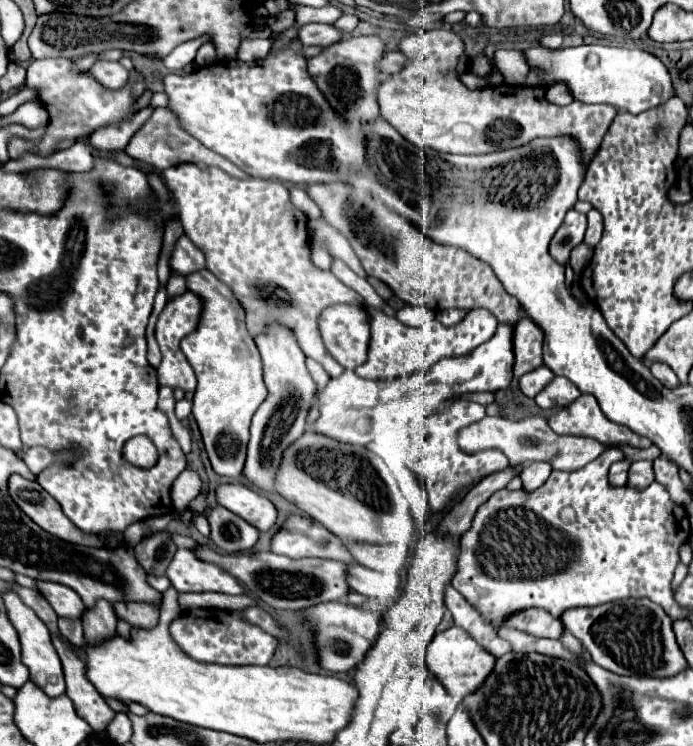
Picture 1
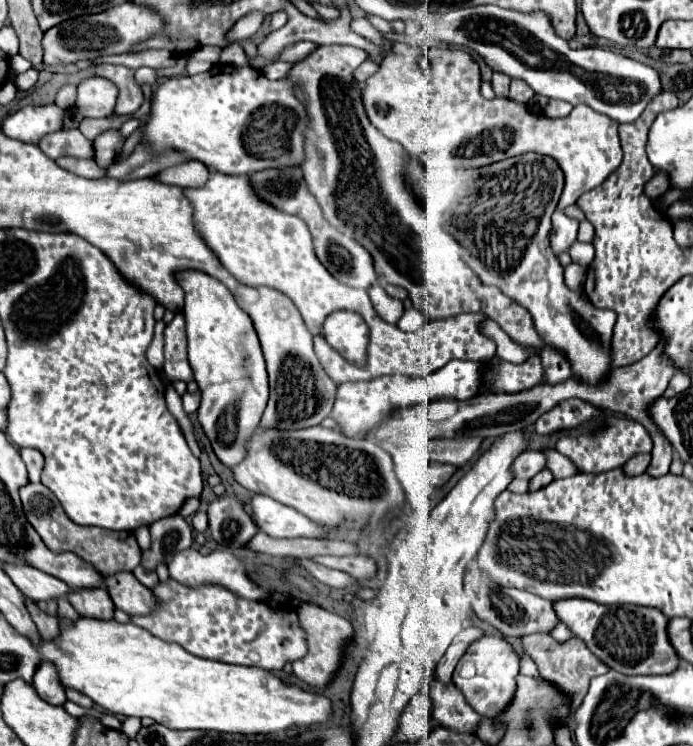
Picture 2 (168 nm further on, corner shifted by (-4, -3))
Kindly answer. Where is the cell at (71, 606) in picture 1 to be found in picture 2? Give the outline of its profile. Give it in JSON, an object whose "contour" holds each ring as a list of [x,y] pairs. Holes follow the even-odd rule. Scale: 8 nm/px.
{"contour":[[[1,565],[3,571],[7,571],[9,579],[15,583],[15,587],[19,587],[23,591],[25,597],[33,599],[33,601],[47,601],[47,599],[59,599],[65,597],[69,593],[67,583],[63,583],[61,579],[47,575],[35,567],[19,567],[19,565]]]}

